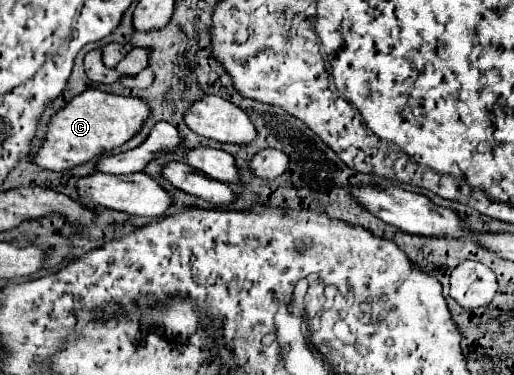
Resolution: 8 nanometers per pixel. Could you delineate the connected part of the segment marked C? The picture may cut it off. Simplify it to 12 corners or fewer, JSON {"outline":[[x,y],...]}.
{"outline":[[87,89],[33,157],[69,171],[135,137],[149,103]]}

